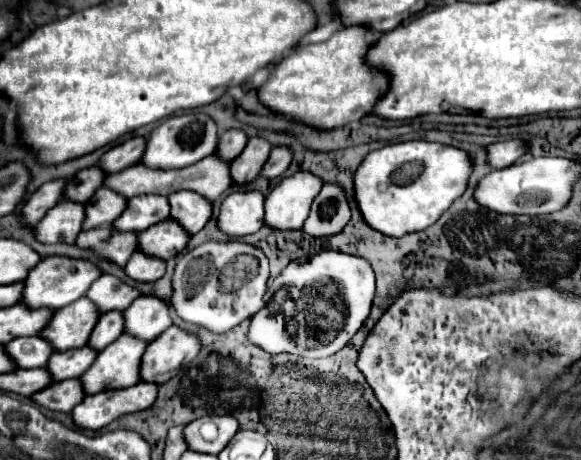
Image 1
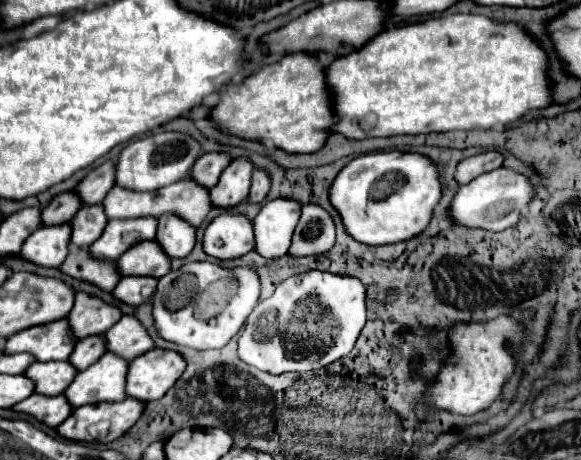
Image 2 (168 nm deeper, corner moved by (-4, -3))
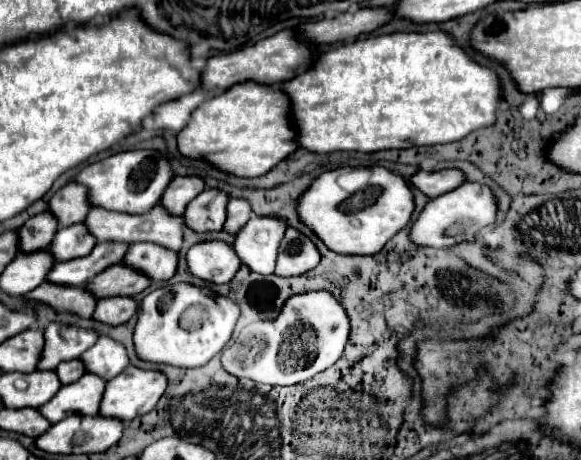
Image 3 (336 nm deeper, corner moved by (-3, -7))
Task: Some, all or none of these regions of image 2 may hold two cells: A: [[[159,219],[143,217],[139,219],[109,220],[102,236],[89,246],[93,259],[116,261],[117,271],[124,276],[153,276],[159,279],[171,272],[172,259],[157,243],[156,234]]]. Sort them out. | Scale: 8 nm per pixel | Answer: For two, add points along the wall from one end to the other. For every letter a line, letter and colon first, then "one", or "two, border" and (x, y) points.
A: two, border (155, 239), (142, 239), (129, 247), (116, 261)

